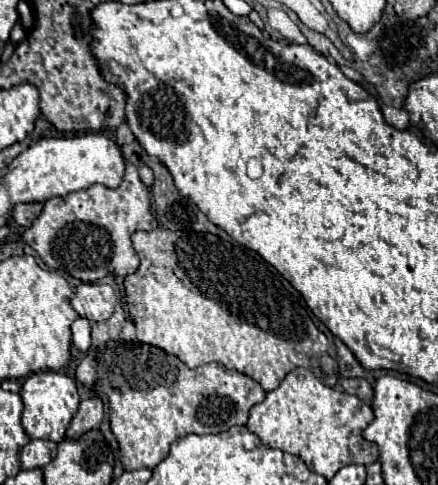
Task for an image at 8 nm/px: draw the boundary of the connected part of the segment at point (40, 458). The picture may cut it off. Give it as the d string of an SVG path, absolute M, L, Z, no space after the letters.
M30 440L20 454L22 468L44 468L56 454L56 442L52 440Z

